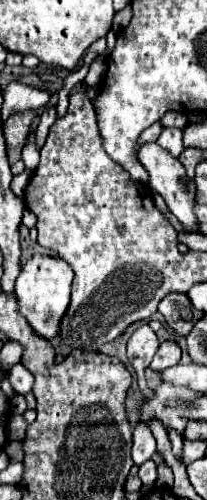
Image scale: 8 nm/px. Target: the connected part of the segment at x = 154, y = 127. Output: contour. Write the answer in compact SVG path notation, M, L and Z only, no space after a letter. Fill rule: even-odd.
M158 121L152 124L149 128L144 130L137 141L136 151L138 153L139 148L147 142L155 142L157 138L160 136L161 132L163 131L164 127Z

